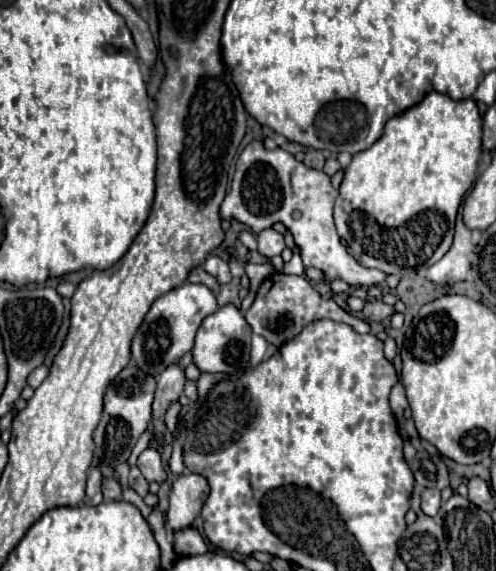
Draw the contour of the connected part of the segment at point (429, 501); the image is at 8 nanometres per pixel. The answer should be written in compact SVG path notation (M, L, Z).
M423 489L421 493L421 511L427 515L427 517L435 517L437 511L439 511L439 505L441 505L441 493L439 489Z

